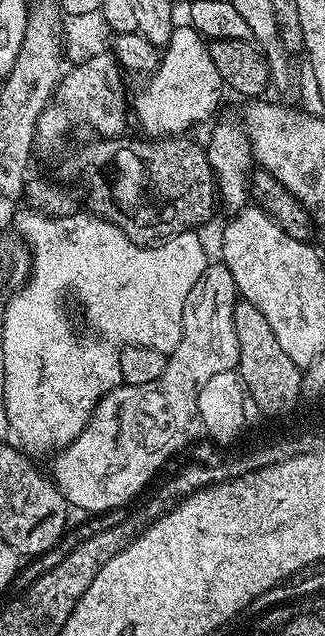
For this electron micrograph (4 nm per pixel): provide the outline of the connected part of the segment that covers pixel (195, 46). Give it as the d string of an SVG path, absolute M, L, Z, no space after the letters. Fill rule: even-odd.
M189 23L179 24L171 35L171 41L161 50L161 61L156 70L158 85L166 97L153 97L142 93L133 98L132 113L138 116L138 125L145 136L158 139L163 135L182 135L193 125L206 121L218 109L218 100L224 94L220 71L212 61L207 38Z

